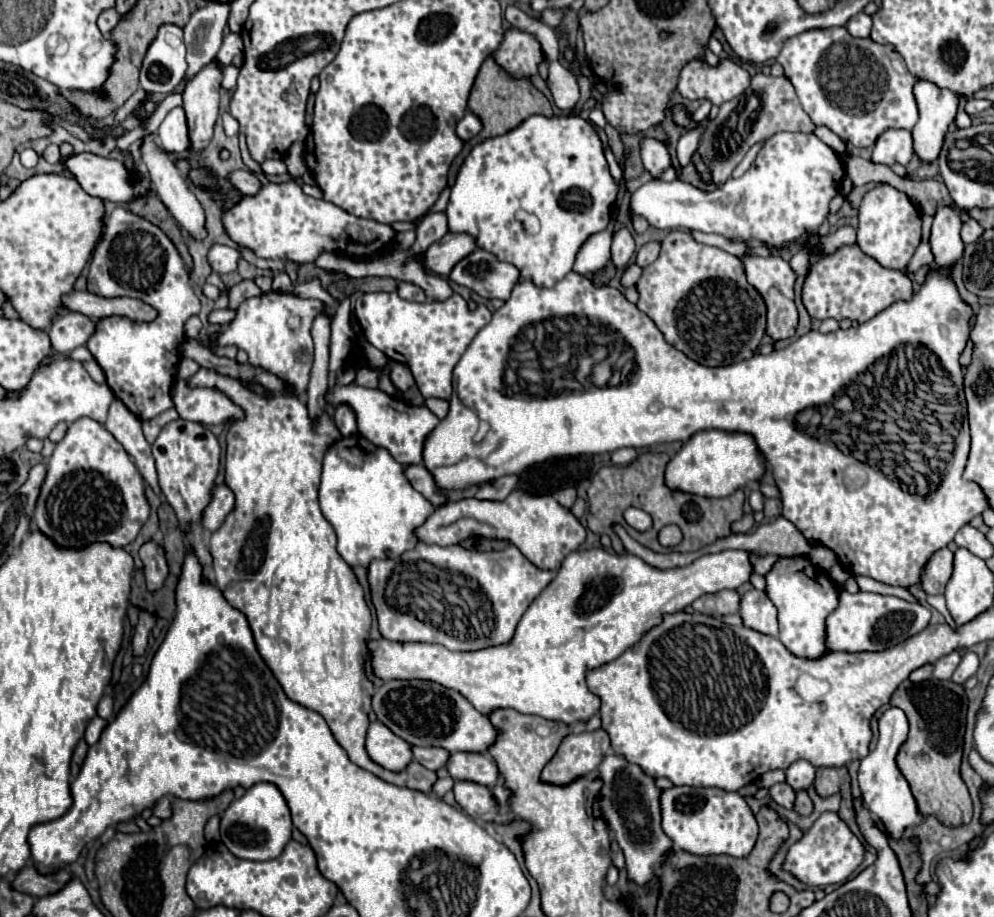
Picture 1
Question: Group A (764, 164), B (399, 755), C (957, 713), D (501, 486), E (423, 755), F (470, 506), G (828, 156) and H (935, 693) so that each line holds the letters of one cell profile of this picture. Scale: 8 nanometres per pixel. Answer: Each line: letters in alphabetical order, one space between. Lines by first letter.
A G
B
C H
D
E
F

